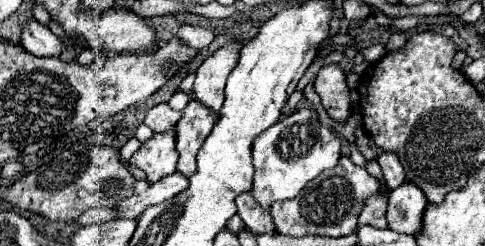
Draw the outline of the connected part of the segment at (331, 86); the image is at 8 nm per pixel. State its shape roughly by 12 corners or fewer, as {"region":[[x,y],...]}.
{"region":[[326,64],[314,78],[330,118],[350,116],[346,74],[340,64]]}

